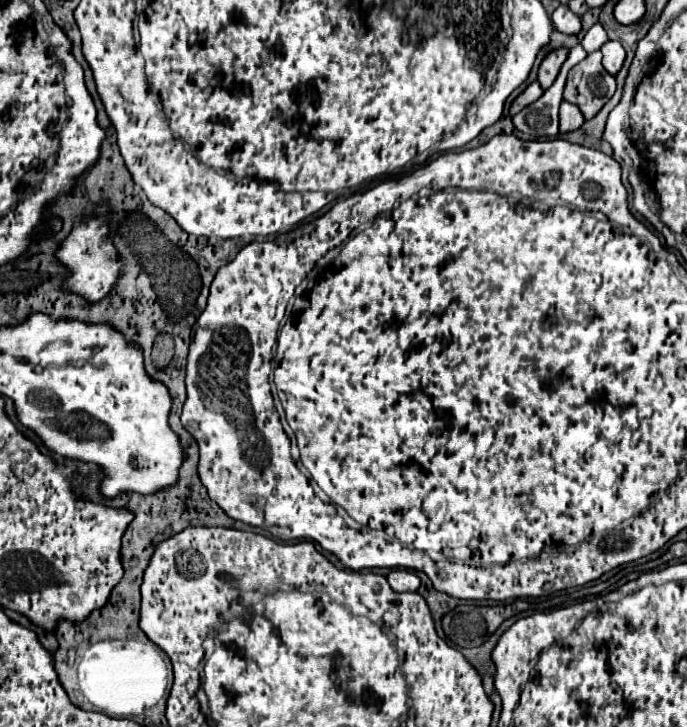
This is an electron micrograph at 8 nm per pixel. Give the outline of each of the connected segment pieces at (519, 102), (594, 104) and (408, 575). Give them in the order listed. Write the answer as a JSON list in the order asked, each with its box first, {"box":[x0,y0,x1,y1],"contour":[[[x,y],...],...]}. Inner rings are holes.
[{"box":[509,81,543,115],"contour":[[[533,81],[531,85],[527,85],[527,89],[511,103],[511,107],[509,107],[509,113],[511,115],[515,115],[515,113],[519,113],[525,105],[529,105],[529,103],[533,103],[533,101],[537,101],[539,97],[543,95],[543,89],[541,89],[541,85],[537,83],[537,81]]]},{"box":[563,51,615,119],"contour":[[[593,51],[577,63],[567,77],[563,97],[591,119],[615,93],[615,77],[601,65],[601,51]]]},{"box":[387,569,419,593],"contour":[[[393,569],[389,575],[387,575],[387,581],[391,585],[393,591],[401,593],[401,591],[417,591],[419,587],[419,577],[413,573],[413,571],[403,571],[403,569]]]}]

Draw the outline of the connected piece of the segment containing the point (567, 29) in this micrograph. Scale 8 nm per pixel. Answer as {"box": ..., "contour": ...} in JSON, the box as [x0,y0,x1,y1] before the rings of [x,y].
{"box":[553,5,581,33],"contour":[[[559,5],[553,15],[553,25],[561,31],[561,33],[579,33],[581,29],[581,19],[567,7],[567,5]]]}

